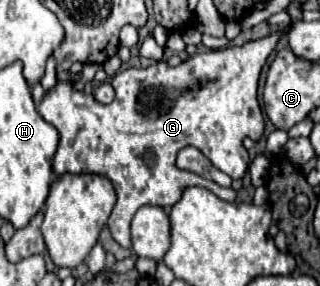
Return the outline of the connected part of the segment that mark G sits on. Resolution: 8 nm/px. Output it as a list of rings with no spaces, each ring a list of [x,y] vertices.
[[[273,32],[243,46],[207,50],[187,58],[177,68],[157,62],[147,70],[117,72],[111,78],[115,88],[115,100],[111,104],[99,104],[83,90],[73,92],[75,82],[59,80],[37,106],[43,120],[59,132],[53,174],[93,172],[113,182],[117,200],[107,226],[123,248],[131,248],[131,216],[145,204],[171,208],[179,202],[183,190],[191,186],[207,188],[221,200],[234,202],[236,192],[231,187],[221,187],[195,172],[179,170],[175,164],[177,152],[185,146],[195,146],[215,168],[233,180],[243,178],[249,166],[243,138],[259,142],[265,130],[257,100],[259,74],[281,34]]]

